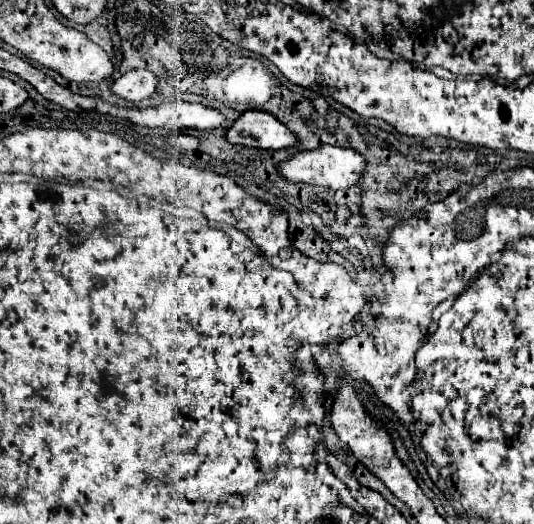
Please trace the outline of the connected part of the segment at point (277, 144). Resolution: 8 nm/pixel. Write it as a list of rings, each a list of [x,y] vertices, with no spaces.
[[[248,110],[244,112],[228,130],[226,140],[232,144],[266,148],[266,150],[280,150],[298,146],[298,138],[290,134],[290,130],[278,122],[272,114]]]

